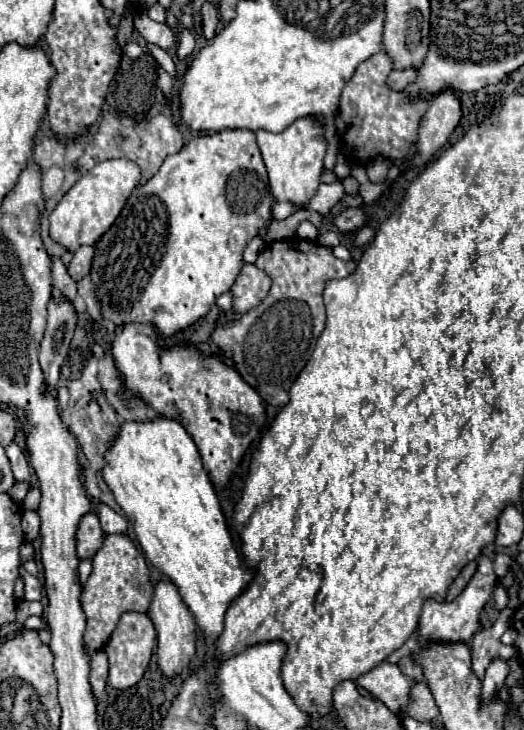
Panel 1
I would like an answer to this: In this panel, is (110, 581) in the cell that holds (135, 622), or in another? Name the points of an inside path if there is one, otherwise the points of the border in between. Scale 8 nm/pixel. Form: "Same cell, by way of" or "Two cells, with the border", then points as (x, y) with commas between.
Two cells, with the border (105, 650), (114, 629), (125, 612), (139, 611), (140, 613), (147, 613)

